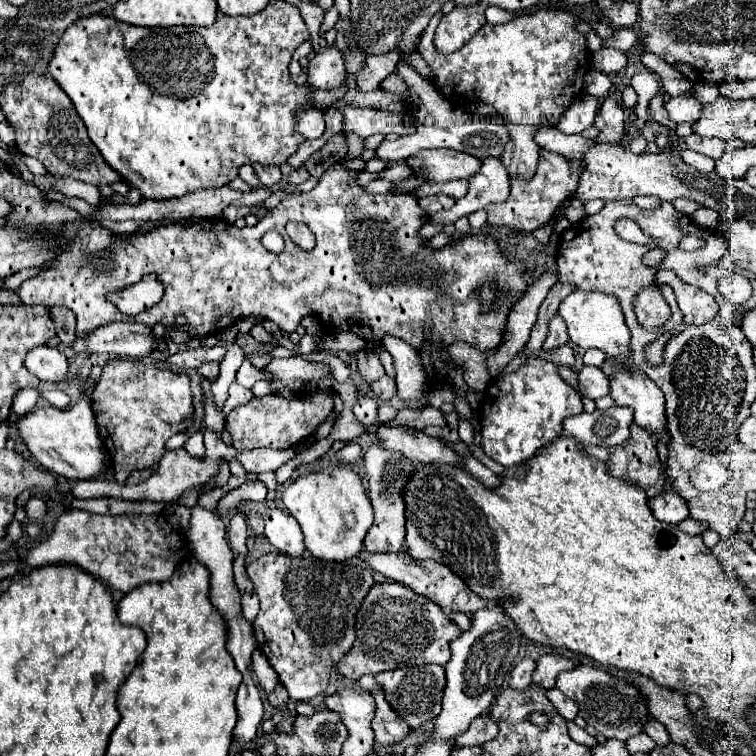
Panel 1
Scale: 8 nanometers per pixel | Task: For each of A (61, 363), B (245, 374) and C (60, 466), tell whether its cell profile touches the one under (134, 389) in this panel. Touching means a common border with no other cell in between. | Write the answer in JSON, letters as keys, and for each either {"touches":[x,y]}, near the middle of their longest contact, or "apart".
{"A":"apart","B":"apart","C":{"touches":[97,429]}}

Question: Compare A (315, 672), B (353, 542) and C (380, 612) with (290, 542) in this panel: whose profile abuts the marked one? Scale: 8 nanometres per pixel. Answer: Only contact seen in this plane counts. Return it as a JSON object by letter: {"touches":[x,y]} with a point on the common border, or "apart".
{"A":{"touches":[290,555]},"B":{"touches":[300,527]},"C":"apart"}

